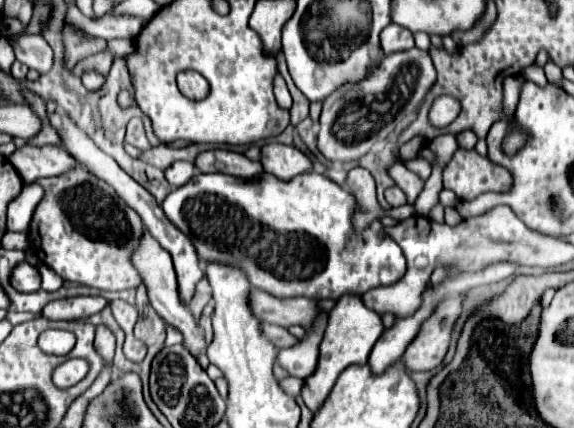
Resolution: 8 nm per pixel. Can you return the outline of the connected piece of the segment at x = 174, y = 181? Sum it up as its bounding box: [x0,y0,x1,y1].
[165,162,197,188]

